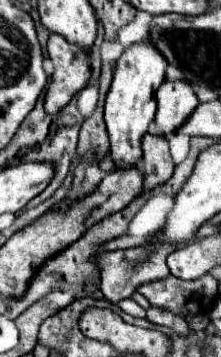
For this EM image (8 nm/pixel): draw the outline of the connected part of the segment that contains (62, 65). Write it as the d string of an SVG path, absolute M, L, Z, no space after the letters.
M57 34L49 36L47 52L55 70L45 94L45 112L57 114L81 88L87 86L91 78L91 64L87 52L77 50L77 46L65 42Z

